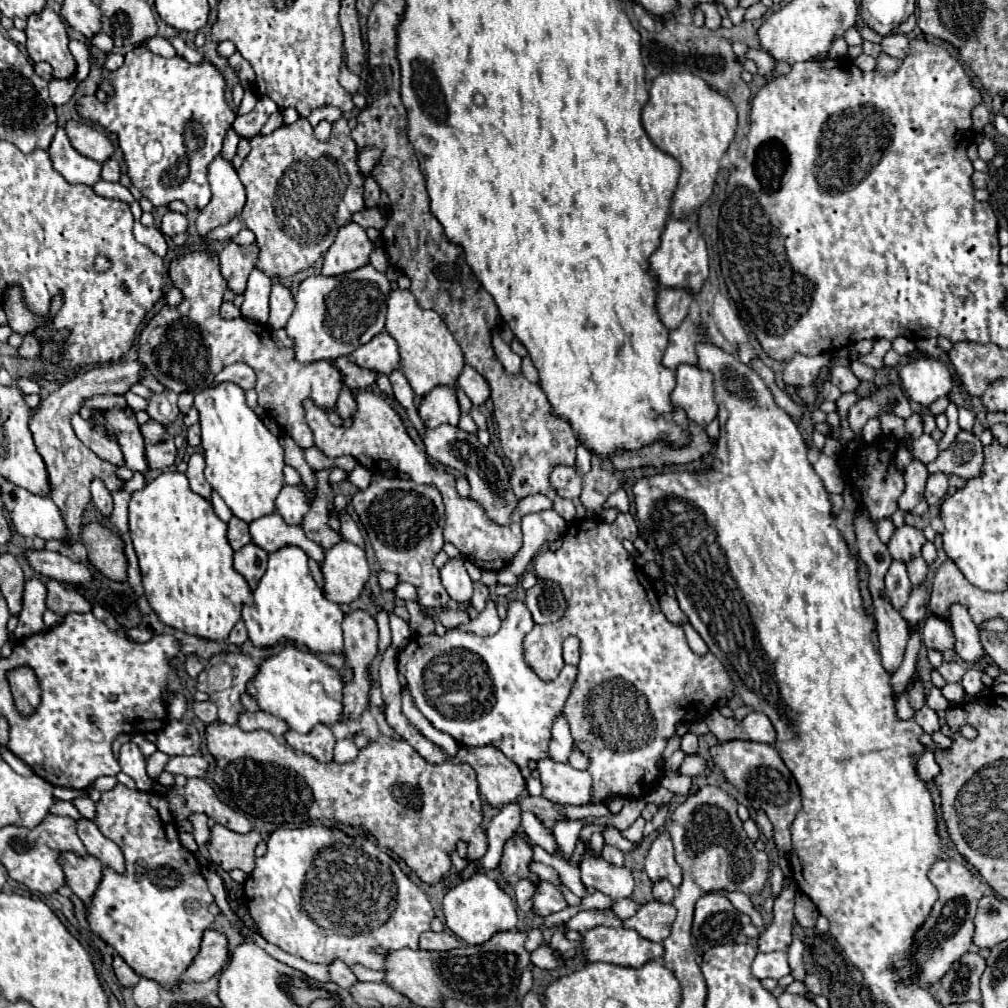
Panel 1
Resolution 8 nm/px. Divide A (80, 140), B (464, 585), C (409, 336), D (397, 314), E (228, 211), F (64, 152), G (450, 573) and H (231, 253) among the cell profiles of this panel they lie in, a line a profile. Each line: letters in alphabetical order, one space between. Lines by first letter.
A
B G
C D
E
F
H

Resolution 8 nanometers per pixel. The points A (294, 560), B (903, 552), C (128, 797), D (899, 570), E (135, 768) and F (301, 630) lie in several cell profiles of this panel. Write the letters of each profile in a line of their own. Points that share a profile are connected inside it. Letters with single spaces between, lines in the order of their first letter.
A F
B
C
D
E

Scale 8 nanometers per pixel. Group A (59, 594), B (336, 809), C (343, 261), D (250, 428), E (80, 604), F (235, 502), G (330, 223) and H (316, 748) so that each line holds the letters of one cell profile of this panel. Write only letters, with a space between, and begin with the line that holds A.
A E
B
C
D F
G
H

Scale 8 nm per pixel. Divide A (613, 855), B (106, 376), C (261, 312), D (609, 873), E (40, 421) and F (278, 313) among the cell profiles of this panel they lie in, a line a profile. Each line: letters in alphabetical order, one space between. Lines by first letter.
A
B E
C
D
F

